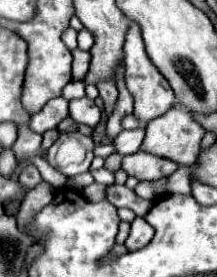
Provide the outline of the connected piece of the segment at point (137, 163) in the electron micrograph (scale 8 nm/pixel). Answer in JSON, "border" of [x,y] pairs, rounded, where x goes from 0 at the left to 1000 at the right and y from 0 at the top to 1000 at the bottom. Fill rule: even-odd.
{"border":[[[622,549],[567,570],[558,606],[594,635],[622,635],[631,650],[733,650],[797,628],[825,606],[825,592],[779,570],[733,570],[714,556],[687,556],[687,549]]]}

